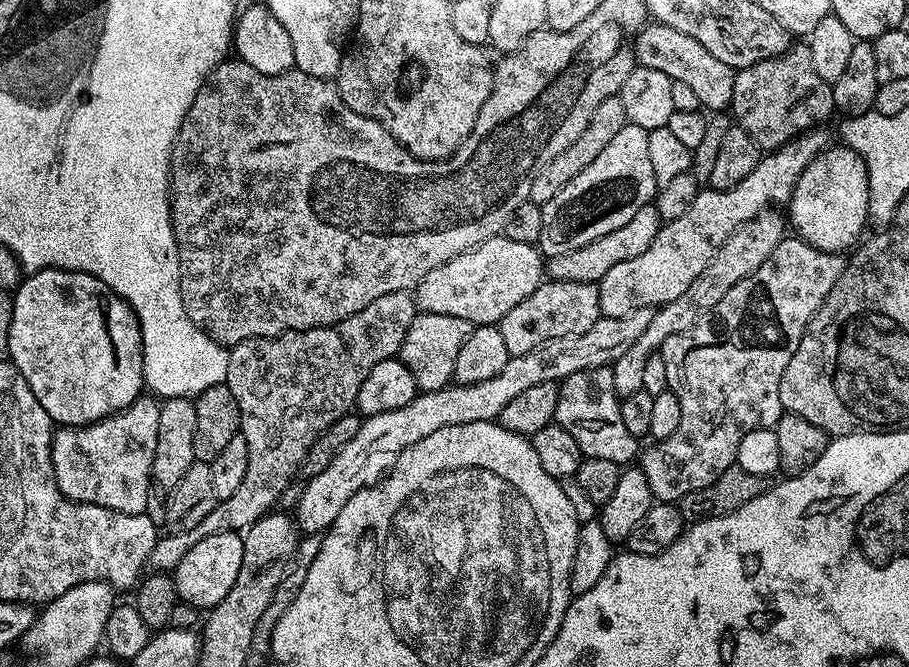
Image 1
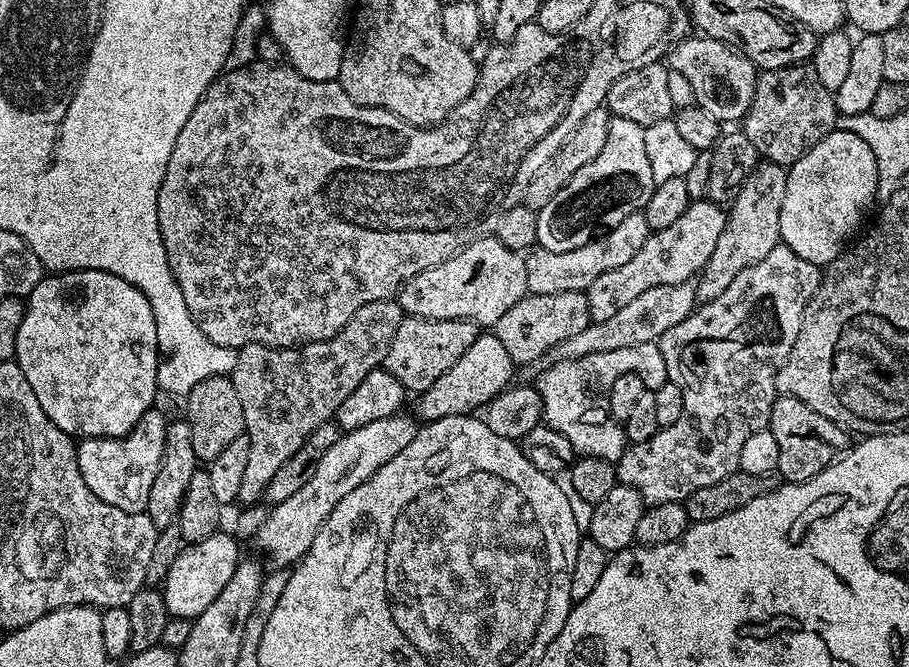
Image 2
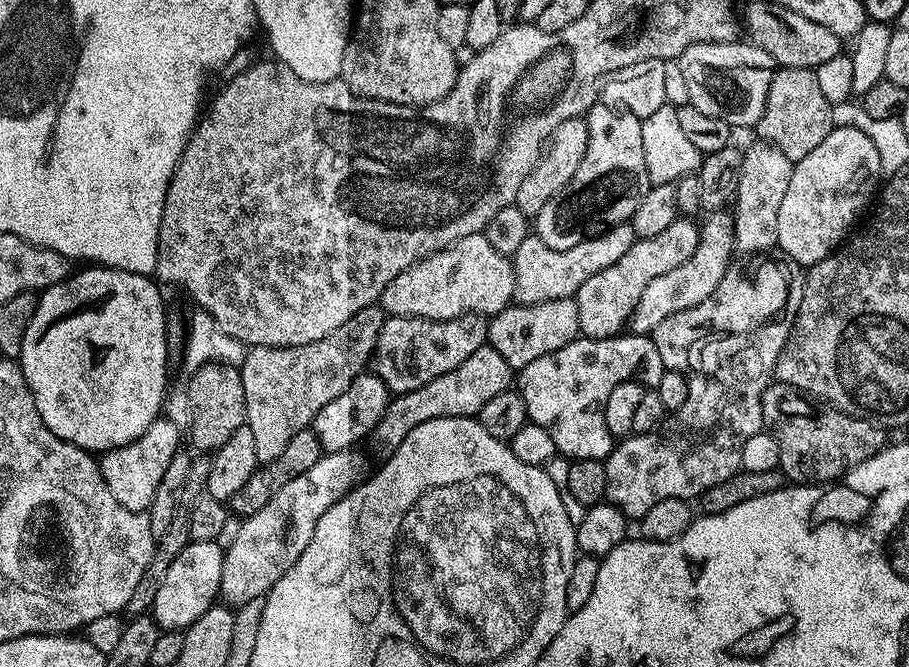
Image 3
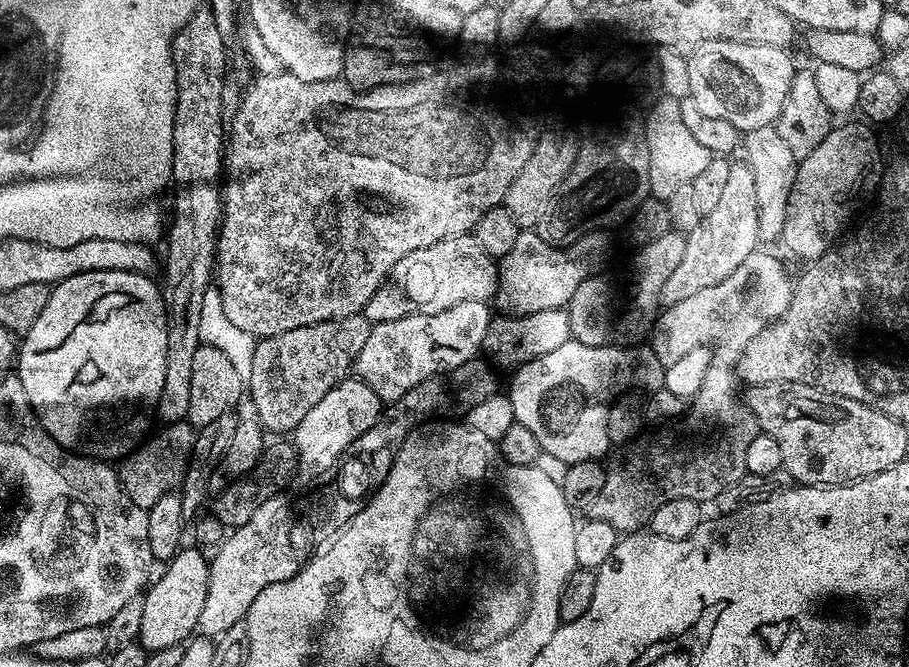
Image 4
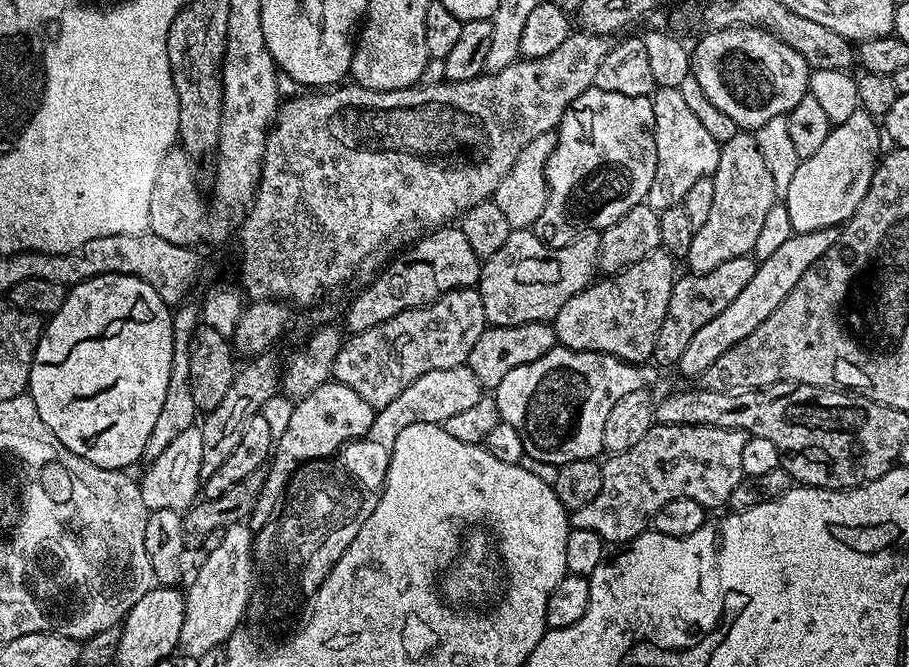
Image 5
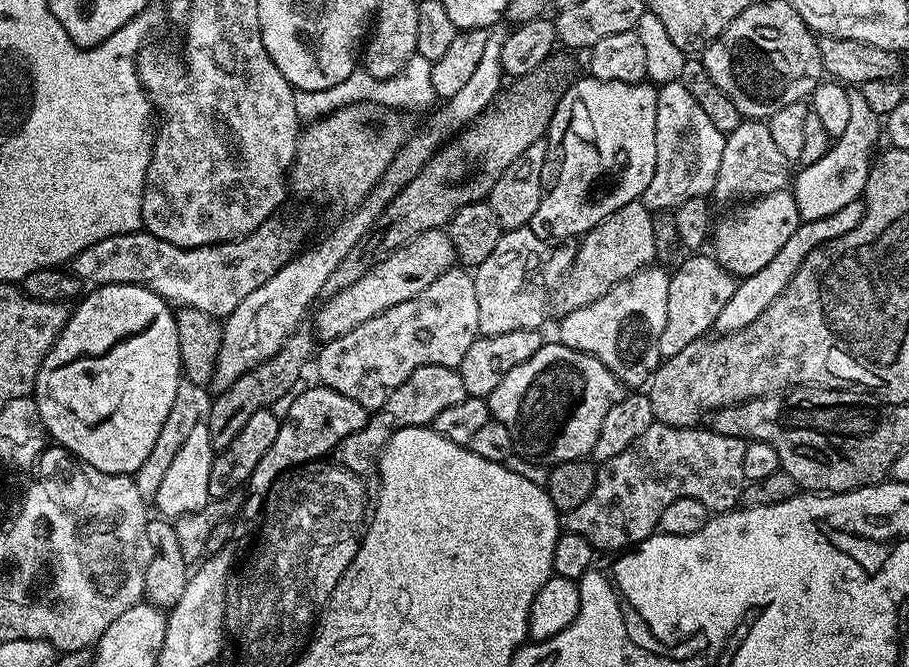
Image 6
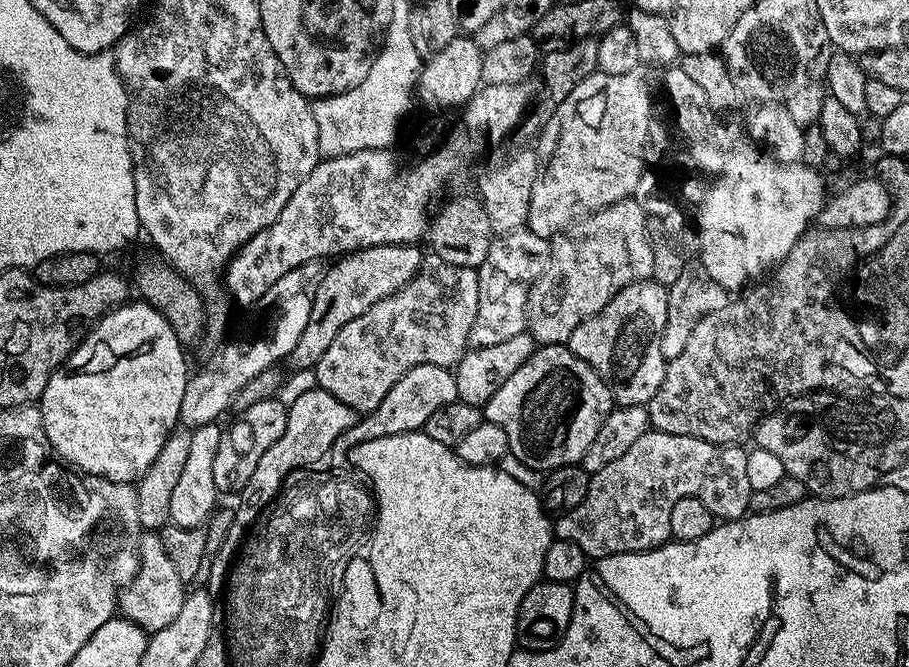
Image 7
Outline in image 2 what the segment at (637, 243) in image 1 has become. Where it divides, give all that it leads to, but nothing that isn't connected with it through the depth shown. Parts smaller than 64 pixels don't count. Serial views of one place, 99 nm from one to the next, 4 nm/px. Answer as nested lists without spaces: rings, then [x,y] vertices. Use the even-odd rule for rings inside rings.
[[[643,211],[630,214],[630,218],[622,218],[618,226],[607,229],[590,242],[582,246],[574,246],[574,250],[546,250],[539,246],[531,249],[524,256],[526,266],[526,282],[531,294],[562,294],[563,292],[587,292],[588,288],[606,270],[614,270],[625,262],[630,262],[638,250],[646,242],[650,229]]]

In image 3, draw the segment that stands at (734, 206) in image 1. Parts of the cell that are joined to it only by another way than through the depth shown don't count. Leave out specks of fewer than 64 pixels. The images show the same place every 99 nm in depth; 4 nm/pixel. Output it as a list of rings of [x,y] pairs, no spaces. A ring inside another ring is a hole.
[[[678,218],[670,222],[669,228],[661,230],[655,238],[636,239],[630,250],[626,250],[626,254],[614,262],[614,266],[598,270],[594,278],[586,278],[574,297],[581,333],[589,340],[621,335],[647,283],[686,262],[698,247],[699,236],[700,224],[695,219]]]

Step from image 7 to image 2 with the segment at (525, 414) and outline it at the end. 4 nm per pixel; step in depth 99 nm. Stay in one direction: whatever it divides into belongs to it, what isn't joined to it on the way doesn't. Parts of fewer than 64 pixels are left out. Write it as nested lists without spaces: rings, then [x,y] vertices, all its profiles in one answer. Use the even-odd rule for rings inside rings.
[[[650,341],[638,346],[625,346],[620,350],[606,350],[605,353],[590,353],[582,358],[562,360],[545,369],[540,381],[534,384],[542,398],[543,423],[558,430],[558,434],[566,434],[580,456],[597,456],[613,462],[622,458],[626,447],[621,421],[613,418],[610,410],[610,386],[614,386],[614,378],[627,372],[637,372],[649,392],[657,392],[661,386],[669,383],[666,358],[662,358],[662,350]]]

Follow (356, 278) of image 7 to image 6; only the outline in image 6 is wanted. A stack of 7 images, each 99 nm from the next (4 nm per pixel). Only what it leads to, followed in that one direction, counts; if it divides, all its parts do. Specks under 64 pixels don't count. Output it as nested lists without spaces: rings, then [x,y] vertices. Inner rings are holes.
[[[444,228],[419,232],[410,242],[406,242],[387,258],[377,262],[369,272],[362,274],[358,282],[327,297],[323,301],[325,304],[320,309],[315,309],[314,335],[317,341],[327,342],[342,338],[342,334],[350,334],[354,326],[362,326],[362,322],[390,310],[390,306],[398,306],[398,302],[406,302],[422,294],[422,290],[426,290],[426,286],[430,286],[434,278],[447,272],[456,263],[456,251]]]

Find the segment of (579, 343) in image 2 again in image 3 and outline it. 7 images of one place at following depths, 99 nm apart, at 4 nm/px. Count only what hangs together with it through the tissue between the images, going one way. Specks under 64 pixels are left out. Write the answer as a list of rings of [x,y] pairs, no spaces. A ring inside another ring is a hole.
[[[728,210],[711,213],[707,217],[708,221],[700,224],[698,247],[693,254],[690,254],[690,258],[647,283],[628,323],[629,331],[633,335],[651,335],[659,323],[670,318],[671,314],[692,309],[716,292],[733,261],[732,252],[735,253],[736,250],[732,218],[733,213]]]

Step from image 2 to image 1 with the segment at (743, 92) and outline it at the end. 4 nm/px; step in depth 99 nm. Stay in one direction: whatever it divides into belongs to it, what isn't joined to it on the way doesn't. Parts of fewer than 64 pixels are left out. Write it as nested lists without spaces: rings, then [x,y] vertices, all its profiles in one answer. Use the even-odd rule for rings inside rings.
[[[648,22],[636,34],[635,49],[639,67],[662,70],[662,74],[671,80],[693,88],[701,109],[724,110],[731,105],[736,72],[726,66],[726,62],[718,62],[718,58],[714,58],[714,54],[710,54],[702,42],[694,42],[690,34],[682,34],[665,24]]]

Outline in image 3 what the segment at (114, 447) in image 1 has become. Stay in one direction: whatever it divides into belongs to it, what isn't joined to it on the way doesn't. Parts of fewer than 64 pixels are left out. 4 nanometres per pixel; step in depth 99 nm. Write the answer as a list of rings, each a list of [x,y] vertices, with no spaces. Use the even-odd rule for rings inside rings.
[[[157,418],[134,442],[124,448],[111,448],[99,457],[100,473],[110,486],[110,494],[118,498],[118,502],[126,510],[147,512],[152,504],[154,494],[158,490],[158,482],[162,482],[162,474],[166,474],[166,466],[170,466],[170,458],[181,447],[180,428],[172,420]]]

